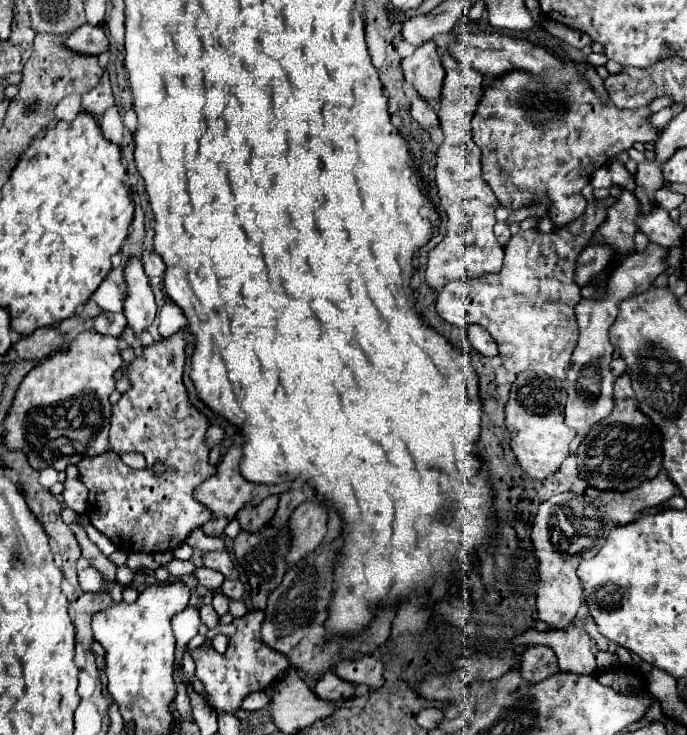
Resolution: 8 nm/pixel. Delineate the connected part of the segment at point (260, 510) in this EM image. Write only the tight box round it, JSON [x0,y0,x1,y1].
[237,496,279,532]

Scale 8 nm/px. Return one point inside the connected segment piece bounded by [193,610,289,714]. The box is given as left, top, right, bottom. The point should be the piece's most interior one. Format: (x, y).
(248, 665)

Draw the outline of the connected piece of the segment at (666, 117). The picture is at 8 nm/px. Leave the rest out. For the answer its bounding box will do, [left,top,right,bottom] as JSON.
[649,108,671,130]

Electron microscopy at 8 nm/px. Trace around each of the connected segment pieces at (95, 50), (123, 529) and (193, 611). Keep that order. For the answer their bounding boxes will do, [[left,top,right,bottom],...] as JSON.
[[65,24,109,54],[79,328,217,554],[173,606,201,656]]

